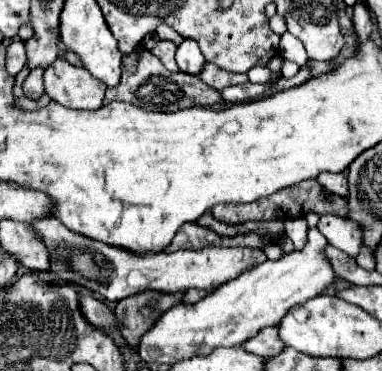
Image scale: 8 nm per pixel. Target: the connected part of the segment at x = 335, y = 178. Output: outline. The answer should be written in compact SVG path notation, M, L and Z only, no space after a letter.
M342 171L342 173L324 173L324 187L332 187L332 193L336 193L336 195L346 195L348 193L346 171Z

